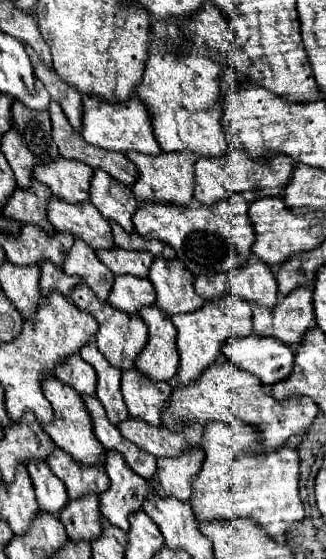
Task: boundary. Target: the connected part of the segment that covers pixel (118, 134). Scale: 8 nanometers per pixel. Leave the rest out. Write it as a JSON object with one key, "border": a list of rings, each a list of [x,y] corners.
{"border":[[[95,95],[83,97],[81,135],[87,143],[101,147],[101,149],[109,149],[109,151],[119,151],[119,153],[139,151],[145,155],[159,155],[161,153],[161,147],[159,147],[155,133],[153,133],[153,127],[151,127],[151,115],[149,115],[147,107],[139,101],[137,95],[133,95],[133,99],[127,99],[123,103],[103,101],[103,99],[97,99]]]}

